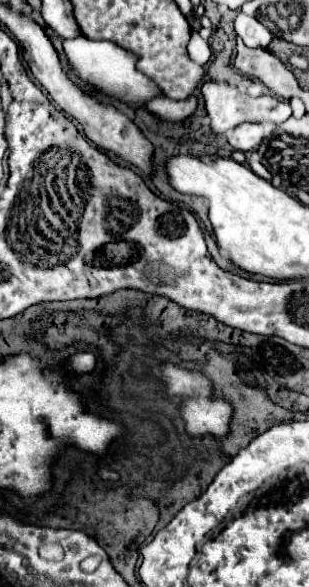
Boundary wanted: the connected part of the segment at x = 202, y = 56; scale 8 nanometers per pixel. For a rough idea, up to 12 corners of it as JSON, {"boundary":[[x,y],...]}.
{"boundary":[[192,35],[188,53],[196,63],[206,65],[212,55],[208,41]]}

